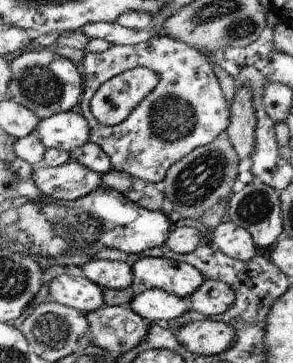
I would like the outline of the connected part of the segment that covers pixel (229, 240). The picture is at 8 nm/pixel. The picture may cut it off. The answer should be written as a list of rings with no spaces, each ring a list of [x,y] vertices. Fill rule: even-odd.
[[[224,219],[210,228],[210,232],[212,240],[227,257],[247,262],[260,253],[251,234],[234,221]]]

